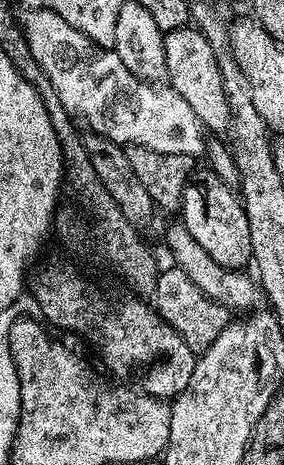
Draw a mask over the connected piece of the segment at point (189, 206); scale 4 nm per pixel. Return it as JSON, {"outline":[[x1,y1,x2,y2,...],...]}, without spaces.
{"outline":[[210,171,194,172,181,196,180,220,191,231,195,243,215,259,224,269,244,270,245,264,253,261,253,248,251,247,251,227,247,223,245,207,241,198,232,193,219,176]]}

